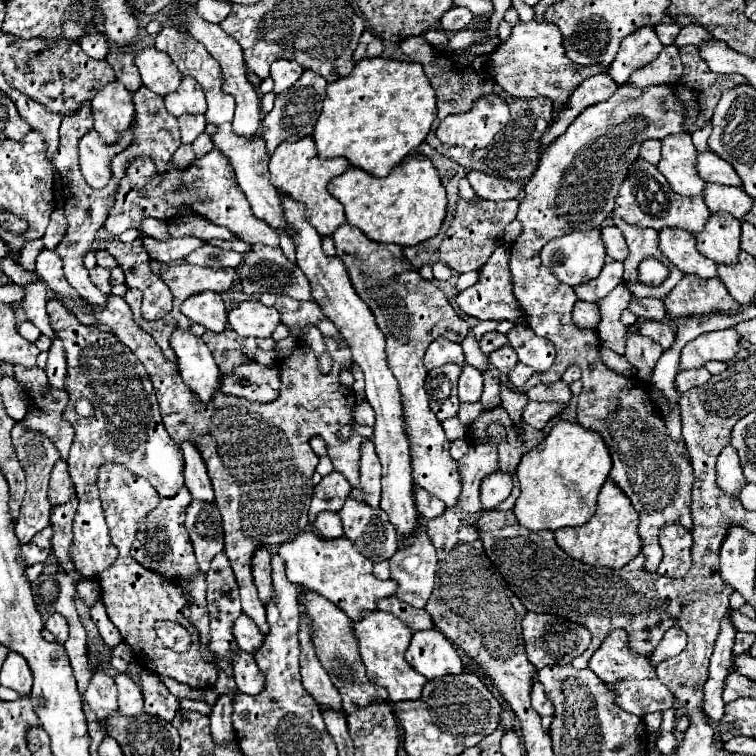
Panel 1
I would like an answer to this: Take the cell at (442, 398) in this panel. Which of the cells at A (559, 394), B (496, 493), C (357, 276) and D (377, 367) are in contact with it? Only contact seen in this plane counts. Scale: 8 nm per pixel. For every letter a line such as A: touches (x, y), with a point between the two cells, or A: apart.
A: apart
B: apart
C: touches (428, 399)
D: apart

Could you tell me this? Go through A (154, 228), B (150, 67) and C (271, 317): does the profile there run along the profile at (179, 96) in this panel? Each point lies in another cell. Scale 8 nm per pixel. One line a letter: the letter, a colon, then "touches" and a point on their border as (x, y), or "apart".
A: apart
B: touches (176, 89)
C: apart

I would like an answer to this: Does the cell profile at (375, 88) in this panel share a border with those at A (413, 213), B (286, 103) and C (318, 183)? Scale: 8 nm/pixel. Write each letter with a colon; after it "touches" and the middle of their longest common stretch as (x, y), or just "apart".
A: touches (384, 175)
B: touches (321, 108)
C: touches (328, 157)

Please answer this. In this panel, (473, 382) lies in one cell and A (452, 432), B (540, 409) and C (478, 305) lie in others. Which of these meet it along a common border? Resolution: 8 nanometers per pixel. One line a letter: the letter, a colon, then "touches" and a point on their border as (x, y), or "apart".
A: apart
B: apart
C: apart

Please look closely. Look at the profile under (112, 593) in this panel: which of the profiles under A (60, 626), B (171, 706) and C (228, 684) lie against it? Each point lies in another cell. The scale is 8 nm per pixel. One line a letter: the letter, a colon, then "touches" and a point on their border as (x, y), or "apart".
A: apart
B: touches (151, 671)
C: touches (216, 678)

